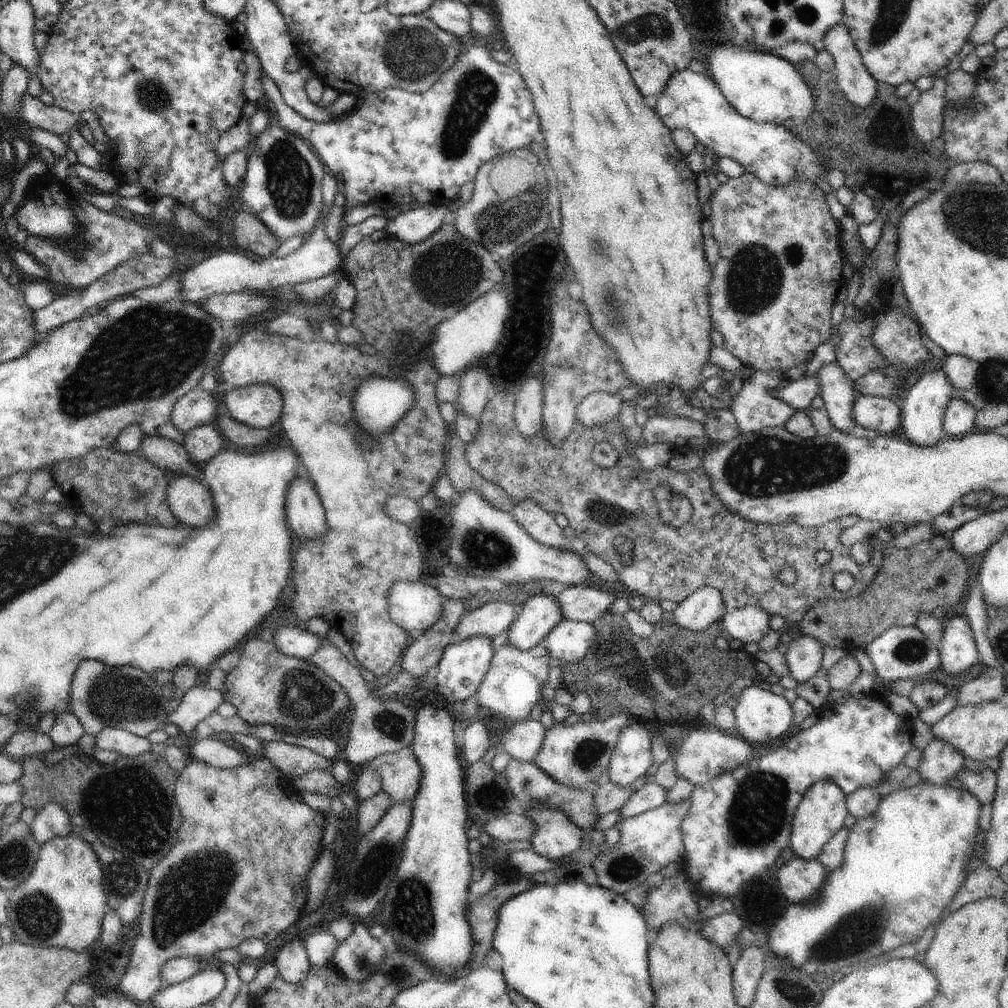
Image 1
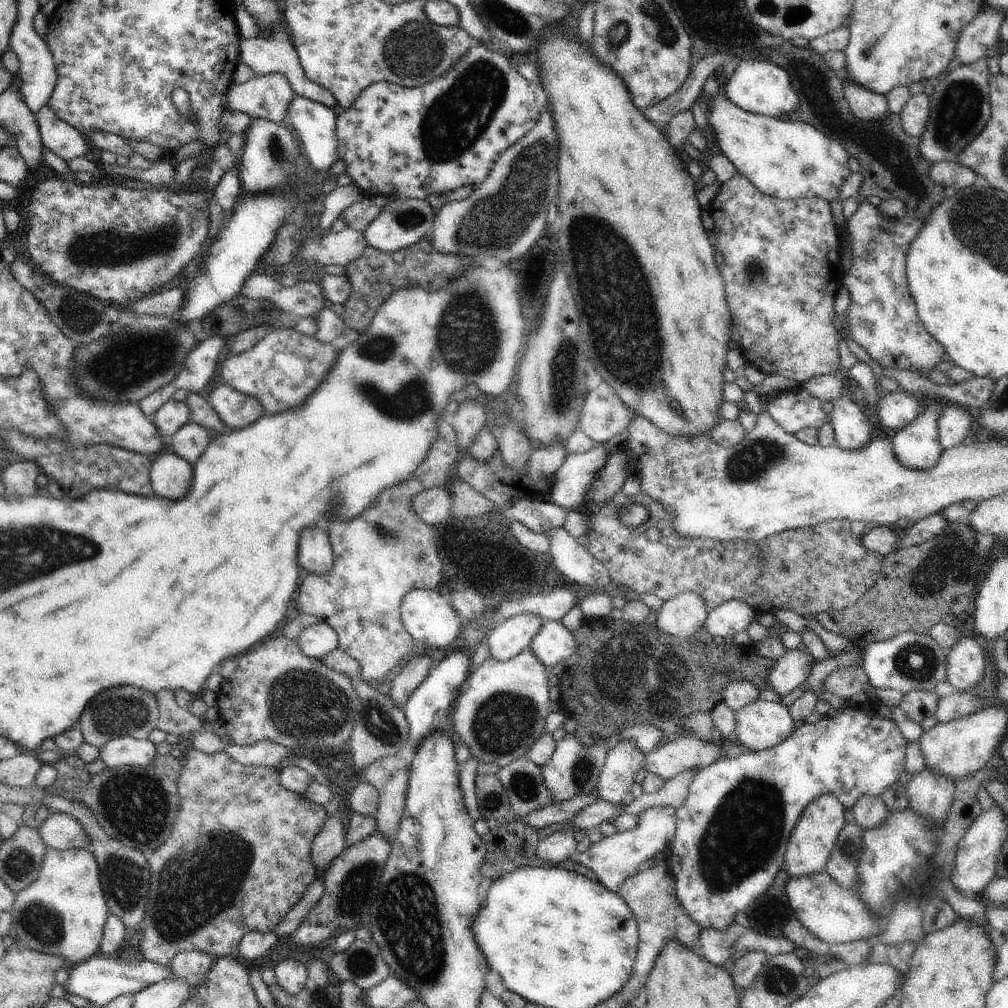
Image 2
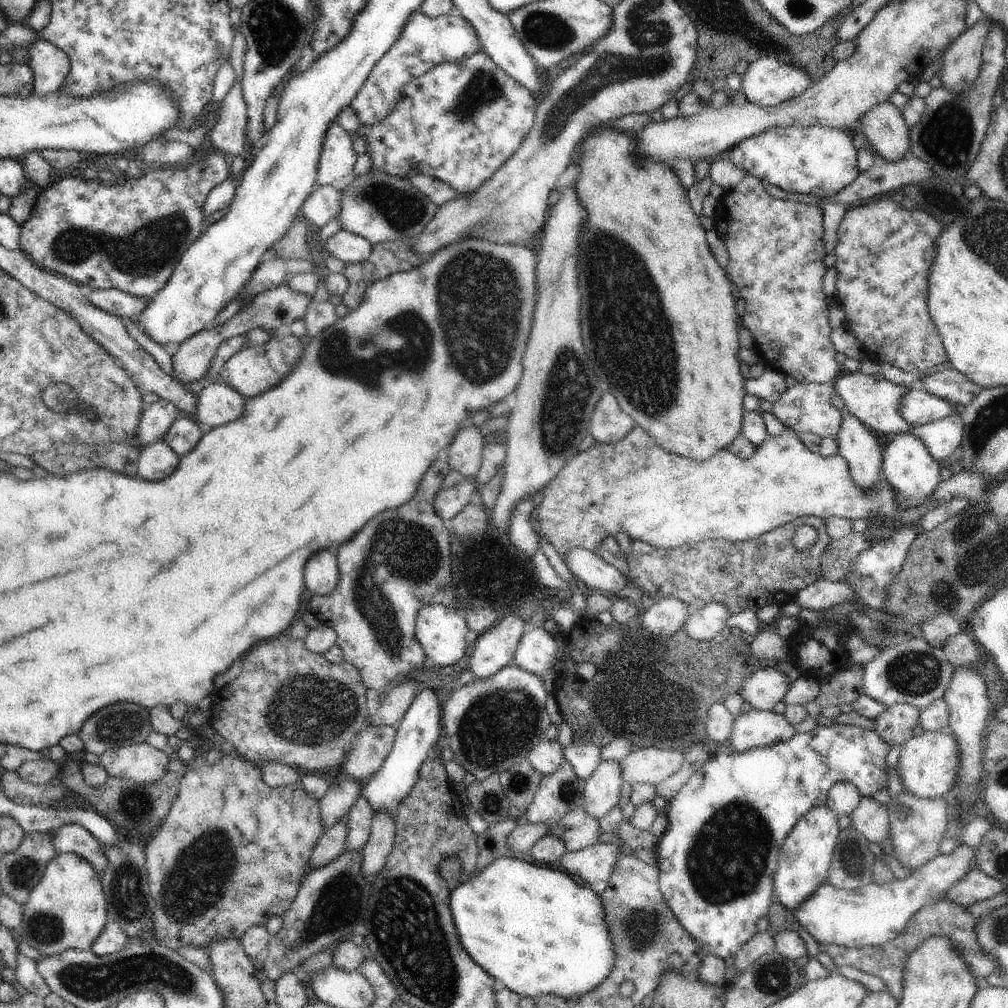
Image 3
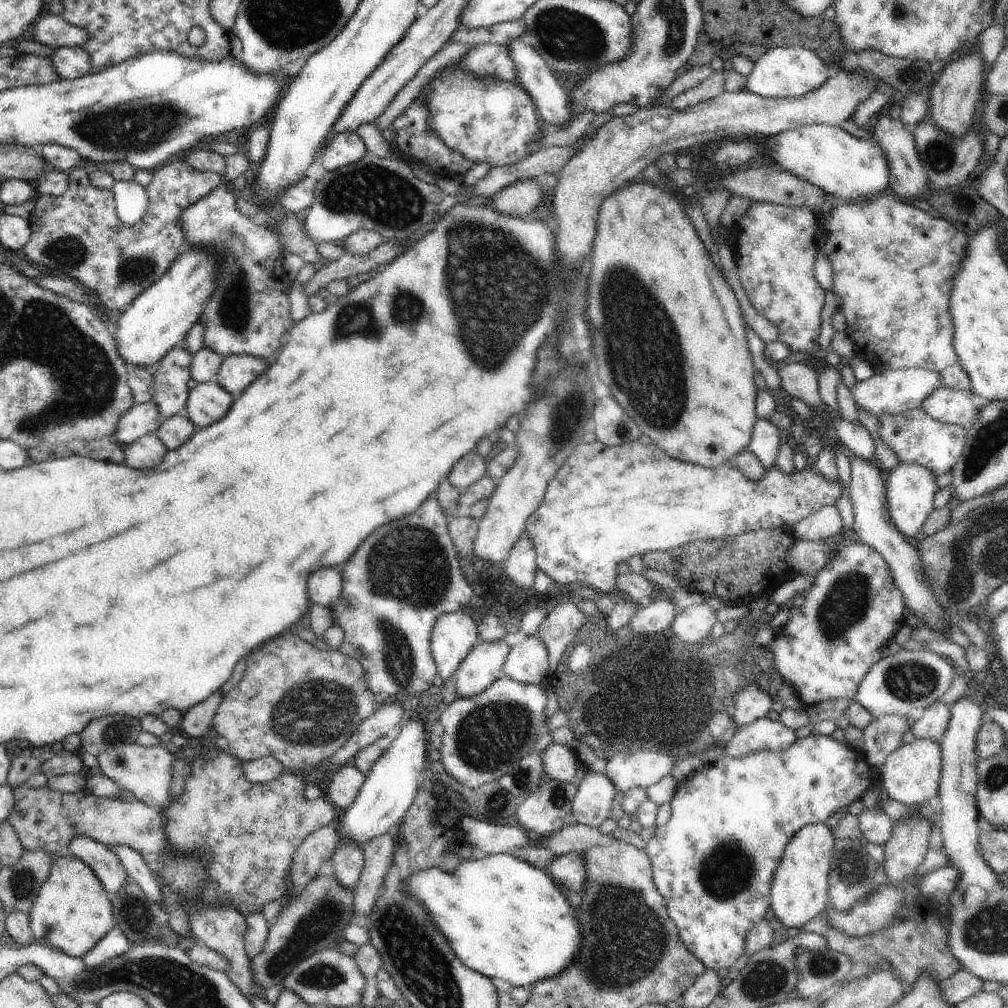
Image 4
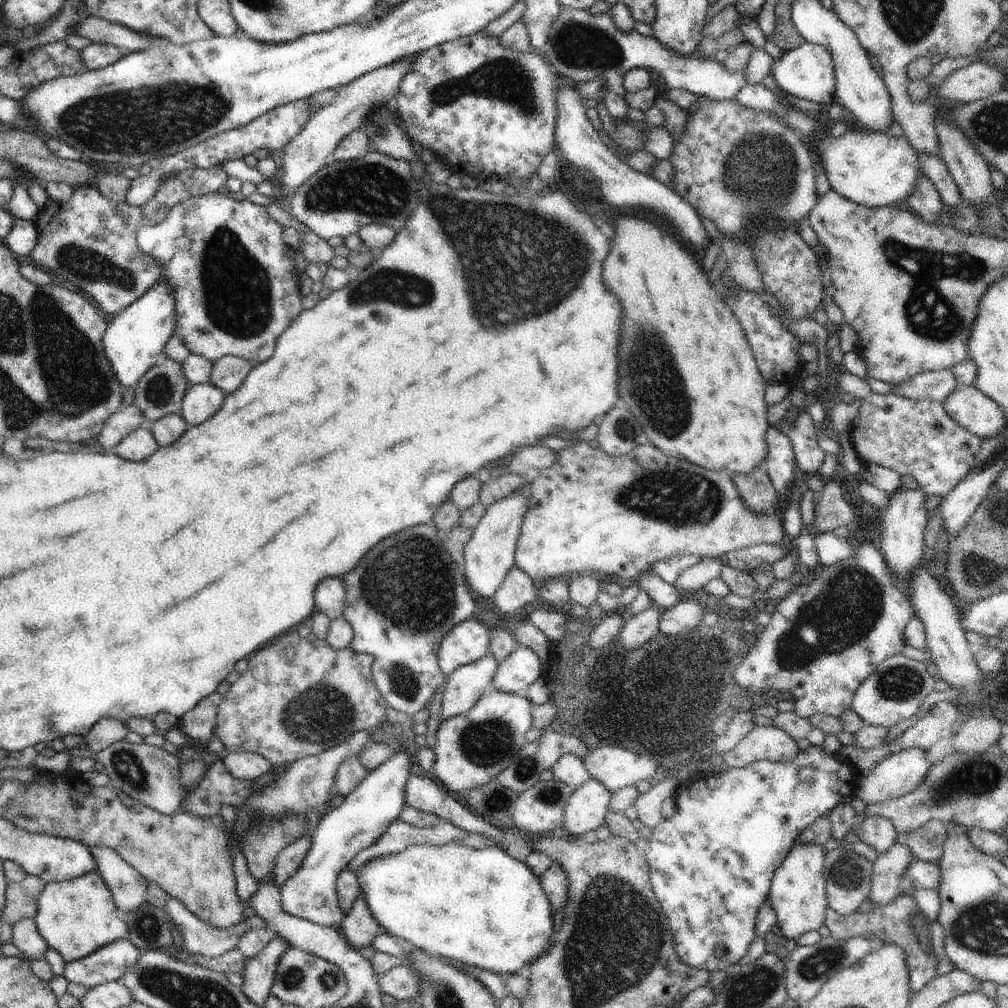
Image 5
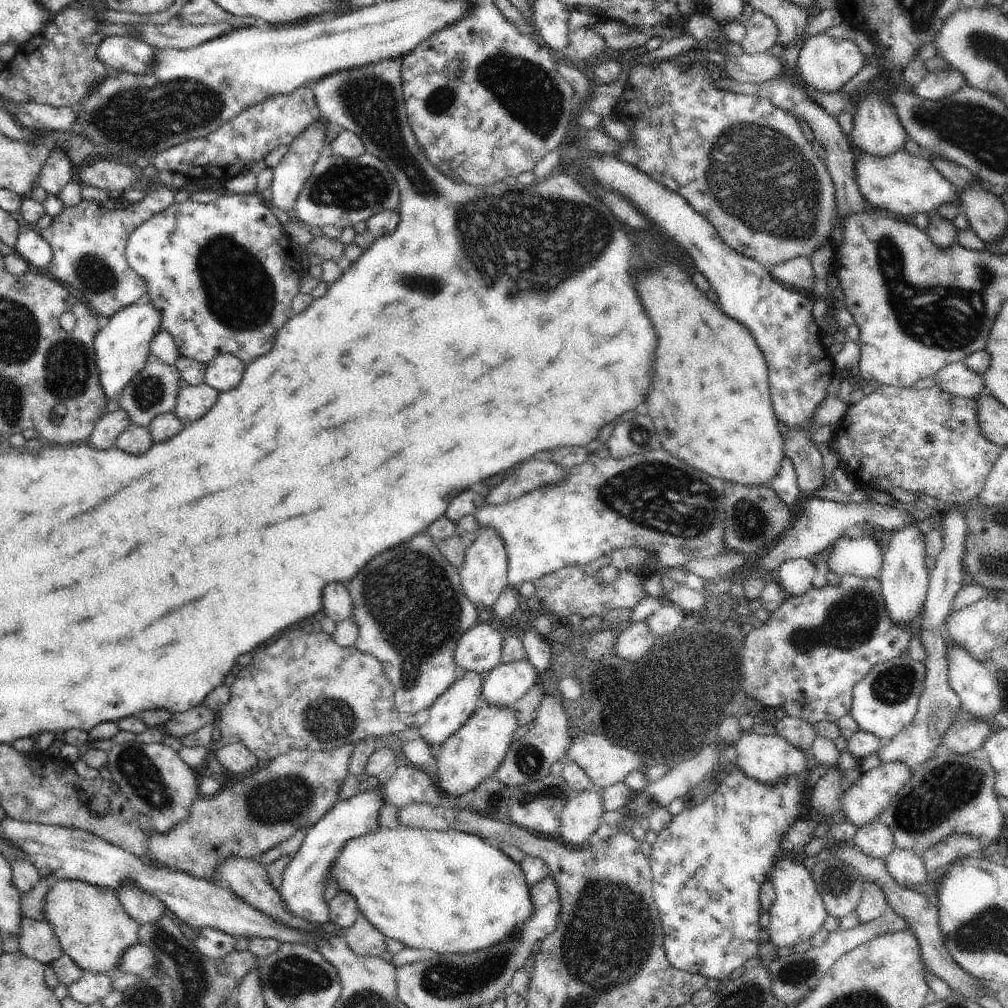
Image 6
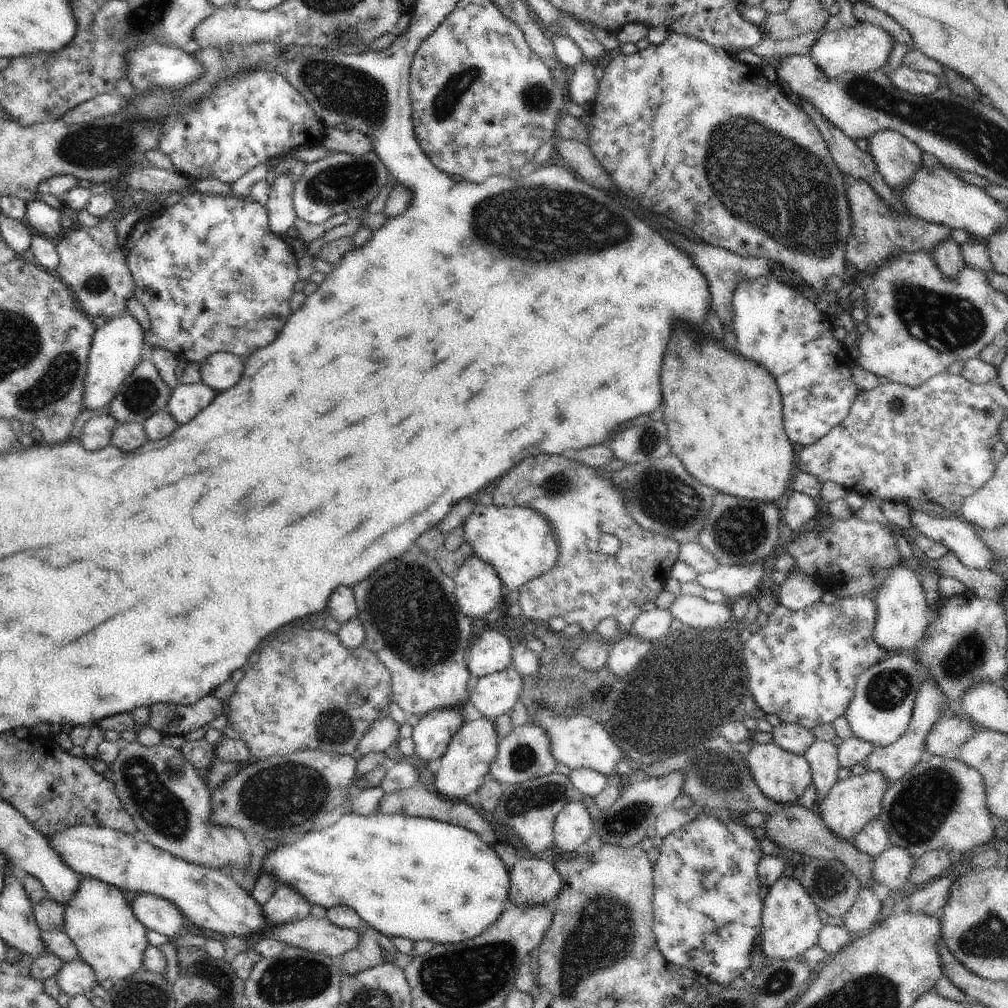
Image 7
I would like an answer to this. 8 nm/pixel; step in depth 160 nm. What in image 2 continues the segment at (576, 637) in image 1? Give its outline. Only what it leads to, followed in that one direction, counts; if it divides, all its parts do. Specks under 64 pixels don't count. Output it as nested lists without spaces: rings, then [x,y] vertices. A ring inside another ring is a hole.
[[[551,621],[542,625],[529,649],[550,672],[556,664],[563,663],[576,652],[576,639],[562,622]]]

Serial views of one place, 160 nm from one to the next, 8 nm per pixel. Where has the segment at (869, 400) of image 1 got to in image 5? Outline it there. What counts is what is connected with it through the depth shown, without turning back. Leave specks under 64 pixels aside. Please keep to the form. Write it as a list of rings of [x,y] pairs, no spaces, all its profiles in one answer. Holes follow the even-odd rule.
[[[973,384],[952,391],[943,407],[956,424],[980,438],[993,437],[1005,427],[1004,412]]]

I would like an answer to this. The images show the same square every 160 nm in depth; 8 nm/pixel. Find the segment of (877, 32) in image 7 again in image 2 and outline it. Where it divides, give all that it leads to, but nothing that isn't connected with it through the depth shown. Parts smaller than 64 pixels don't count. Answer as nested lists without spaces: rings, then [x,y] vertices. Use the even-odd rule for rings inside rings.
[[[747,57],[740,61],[726,84],[722,86],[722,92],[736,106],[756,115],[770,115],[778,119],[780,114],[791,115],[798,108],[798,95],[790,75],[770,60]]]

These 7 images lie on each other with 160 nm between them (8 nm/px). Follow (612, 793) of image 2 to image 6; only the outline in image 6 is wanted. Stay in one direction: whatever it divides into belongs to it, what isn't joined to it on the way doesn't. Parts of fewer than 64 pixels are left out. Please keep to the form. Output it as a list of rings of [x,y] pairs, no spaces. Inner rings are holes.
[[[584,790],[577,793],[562,810],[558,835],[565,845],[584,847],[597,832],[604,813],[601,792]]]

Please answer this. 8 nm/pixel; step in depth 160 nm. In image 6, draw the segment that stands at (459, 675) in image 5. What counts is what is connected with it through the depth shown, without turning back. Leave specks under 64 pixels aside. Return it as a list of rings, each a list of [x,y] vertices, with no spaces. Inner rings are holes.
[[[472,671],[461,672],[460,680],[456,680],[429,708],[428,720],[418,728],[420,738],[426,740],[430,746],[435,744],[442,746],[450,736],[454,736],[474,716],[474,712],[482,706],[483,685],[486,678],[486,675]]]

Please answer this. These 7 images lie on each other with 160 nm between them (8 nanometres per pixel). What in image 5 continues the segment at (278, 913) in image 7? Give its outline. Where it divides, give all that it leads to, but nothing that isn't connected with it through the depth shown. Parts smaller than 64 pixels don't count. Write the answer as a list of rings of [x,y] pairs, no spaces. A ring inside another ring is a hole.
[[[406,749],[392,752],[390,758],[369,773],[352,794],[342,799],[341,805],[321,814],[307,858],[299,871],[279,888],[281,907],[286,914],[340,929],[346,915],[335,893],[337,876],[359,852],[376,844],[404,810],[407,784],[415,763],[415,754],[410,753],[413,751]]]

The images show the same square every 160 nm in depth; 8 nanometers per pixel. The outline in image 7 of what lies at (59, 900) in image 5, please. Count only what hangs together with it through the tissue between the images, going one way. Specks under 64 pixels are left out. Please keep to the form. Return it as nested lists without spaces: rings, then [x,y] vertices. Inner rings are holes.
[[[82,877],[76,896],[66,902],[64,933],[76,944],[78,957],[92,968],[97,983],[108,979],[118,982],[142,969],[144,952],[149,945],[146,928],[136,920],[123,892],[112,884]]]

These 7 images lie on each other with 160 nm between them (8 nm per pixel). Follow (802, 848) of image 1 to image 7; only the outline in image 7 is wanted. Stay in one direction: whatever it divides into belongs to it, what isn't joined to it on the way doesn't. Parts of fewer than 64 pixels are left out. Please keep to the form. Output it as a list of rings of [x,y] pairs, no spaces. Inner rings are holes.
[[[780,876],[769,887],[768,894],[763,900],[761,914],[763,944],[758,950],[770,960],[801,959],[804,952],[818,942],[819,932],[823,927],[822,920],[818,917],[818,909],[812,897],[805,891],[801,880],[793,876]]]

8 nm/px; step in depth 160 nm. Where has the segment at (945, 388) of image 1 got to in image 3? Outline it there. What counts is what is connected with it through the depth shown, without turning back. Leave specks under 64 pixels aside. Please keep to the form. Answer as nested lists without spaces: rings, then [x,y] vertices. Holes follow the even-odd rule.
[[[910,432],[893,435],[893,440],[883,450],[882,469],[888,484],[894,488],[894,502],[900,504],[901,514],[927,504],[928,496],[932,496],[943,481],[938,460],[934,460],[924,442]]]

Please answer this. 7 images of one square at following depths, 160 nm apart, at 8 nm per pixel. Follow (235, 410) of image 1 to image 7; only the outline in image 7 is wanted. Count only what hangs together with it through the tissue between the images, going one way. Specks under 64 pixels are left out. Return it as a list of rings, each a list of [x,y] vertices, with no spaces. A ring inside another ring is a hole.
[[[201,381],[194,385],[179,385],[172,390],[165,410],[169,412],[172,418],[176,418],[178,424],[188,424],[214,398],[216,398],[216,392]]]

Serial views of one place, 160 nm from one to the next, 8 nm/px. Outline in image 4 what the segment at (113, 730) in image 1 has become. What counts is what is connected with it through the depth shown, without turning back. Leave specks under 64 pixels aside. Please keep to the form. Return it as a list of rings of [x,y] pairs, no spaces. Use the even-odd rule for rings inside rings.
[[[137,743],[123,744],[108,749],[97,756],[99,767],[104,775],[111,778],[120,788],[130,792],[133,798],[142,801],[149,807],[161,810],[159,806],[169,807],[173,762],[177,755],[170,753],[164,746],[146,747]]]

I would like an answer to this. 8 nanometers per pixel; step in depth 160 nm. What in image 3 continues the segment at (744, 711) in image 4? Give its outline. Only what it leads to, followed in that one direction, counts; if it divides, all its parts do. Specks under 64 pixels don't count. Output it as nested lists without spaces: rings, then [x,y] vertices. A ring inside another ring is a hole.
[[[778,668],[758,670],[742,684],[742,698],[752,710],[772,711],[791,688],[790,680]]]

